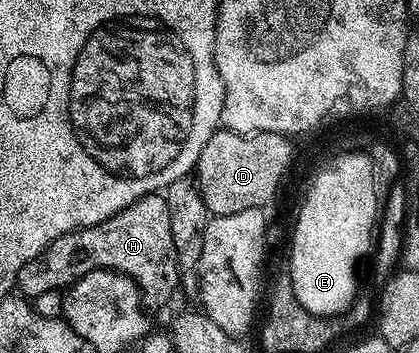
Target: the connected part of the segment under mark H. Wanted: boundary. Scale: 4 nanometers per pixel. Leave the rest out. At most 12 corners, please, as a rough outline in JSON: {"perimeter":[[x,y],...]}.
{"perimeter":[[164,194],[59,237],[19,269],[37,301],[92,271],[134,281],[146,308],[179,287]]}

